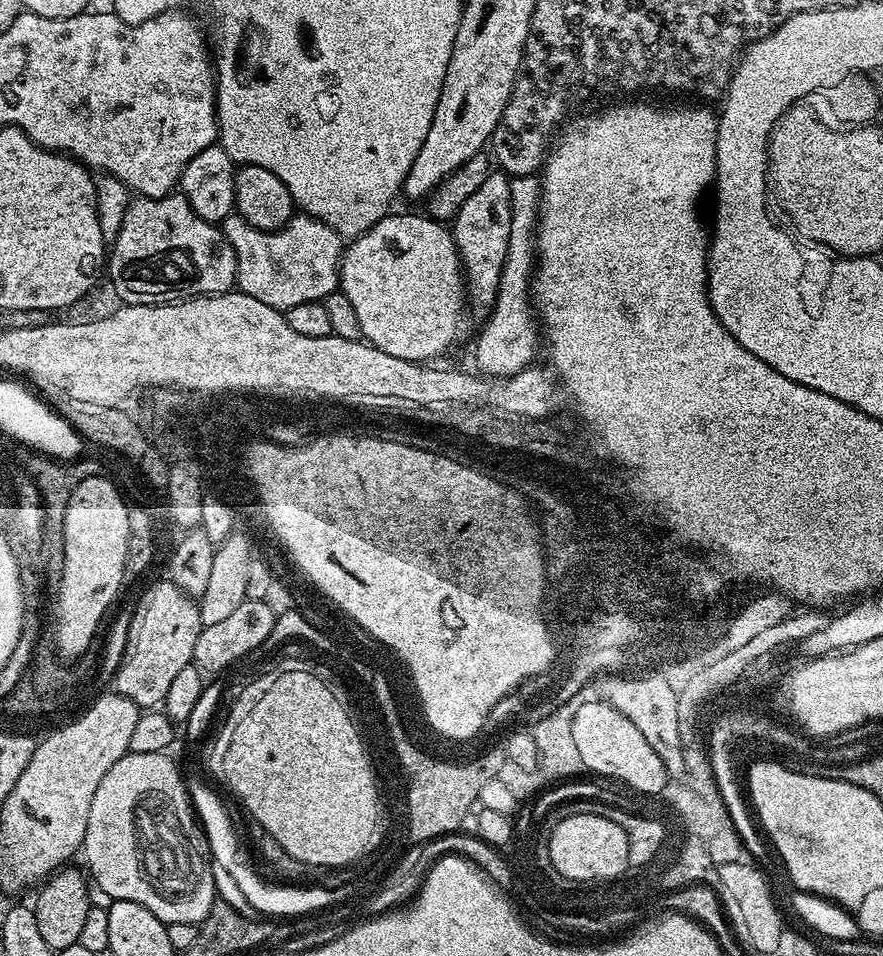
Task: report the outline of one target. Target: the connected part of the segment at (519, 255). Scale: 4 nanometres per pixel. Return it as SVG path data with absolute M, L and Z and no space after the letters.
M535 175L514 176L511 177L511 181L510 246L506 250L506 262L502 266L496 301L492 311L483 321L484 329L476 340L475 371L494 380L505 380L529 367L535 361L532 359L536 356L536 343L541 343L542 340L532 295L532 281L536 271L536 225L540 211L542 180L539 175Z

